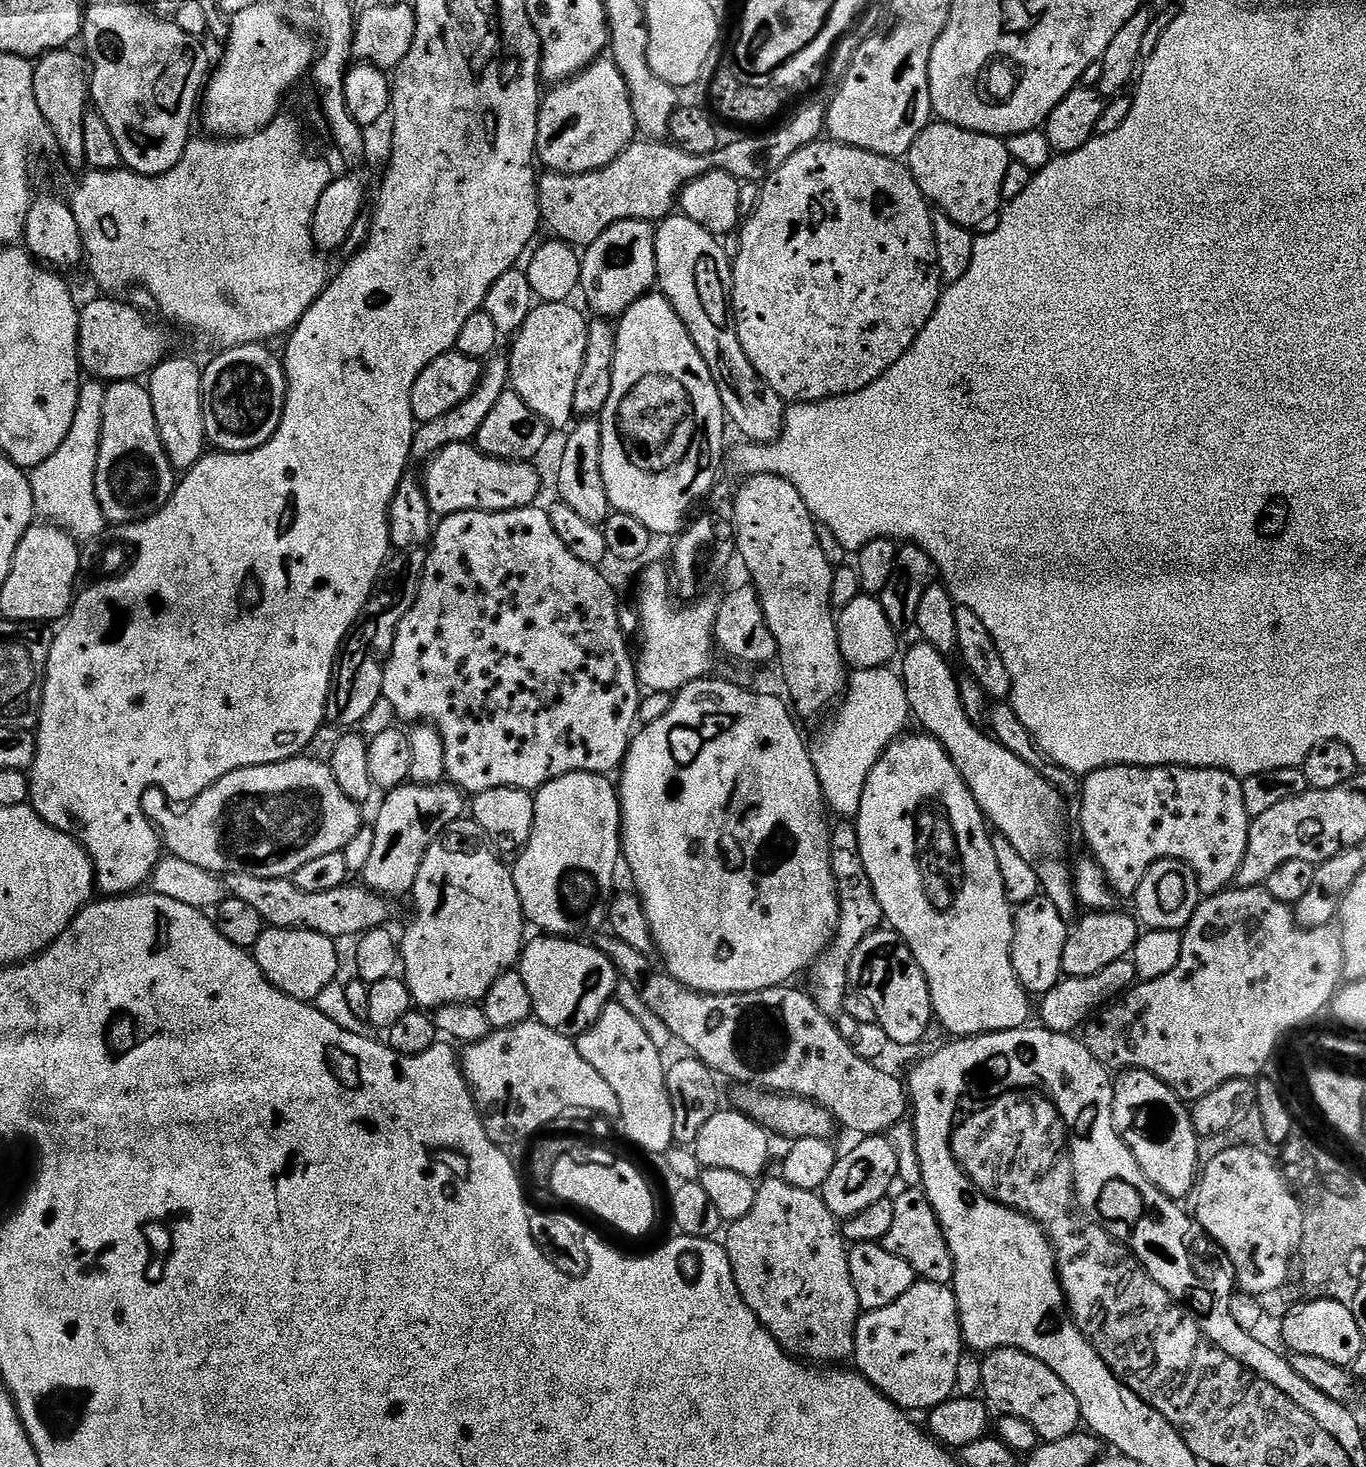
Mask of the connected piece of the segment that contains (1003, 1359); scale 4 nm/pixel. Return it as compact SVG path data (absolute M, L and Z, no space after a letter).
M996 1348L981 1360L984 1360L980 1364L983 1399L1000 1416L1013 1416L1030 1422L1041 1441L1066 1438L1081 1427L1078 1398L1074 1398L1070 1386L1066 1386L1066 1382L1062 1382L1062 1378L1058 1378L1058 1374L1054 1374L1046 1362L1017 1348Z

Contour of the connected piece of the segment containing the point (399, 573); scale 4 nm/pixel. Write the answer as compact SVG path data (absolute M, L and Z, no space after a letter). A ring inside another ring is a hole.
M413 546L397 551L383 569L383 587L372 593L372 599L364 607L355 628L349 632L338 657L326 706L326 720L329 725L341 730L355 729L362 722L362 718L370 714L374 702L383 697L384 662L394 646L394 638L398 634L402 618L410 614L410 606L414 606L418 598L427 557L428 553L423 547Z

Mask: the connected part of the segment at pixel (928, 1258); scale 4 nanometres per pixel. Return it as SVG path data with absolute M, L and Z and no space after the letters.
M908 1186L903 1190L905 1192L900 1197L892 1200L894 1222L882 1242L884 1248L898 1258L906 1258L906 1262L910 1262L919 1279L951 1285L954 1278L954 1258L950 1254L950 1246L946 1242L934 1206L930 1206L923 1187Z

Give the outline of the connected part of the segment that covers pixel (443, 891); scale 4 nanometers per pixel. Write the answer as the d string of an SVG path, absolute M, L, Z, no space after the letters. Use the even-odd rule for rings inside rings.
M461 818L446 826L446 830L426 850L426 858L422 858L422 866L418 866L418 878L414 882L410 893L410 900L416 903L416 913L412 916L412 921L408 924L408 929L398 940L398 951L402 961L402 979L410 990L413 1005L424 1010L435 1010L444 1008L448 1004L476 1004L483 1001L484 995L498 982L498 978L503 972L513 971L520 963L520 954L524 951L526 935L526 917L522 910L522 902L518 898L518 890L514 886L511 867L503 864L501 857L490 847L484 832L477 826L476 821L471 818Z

